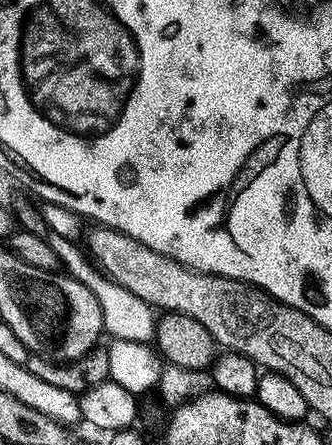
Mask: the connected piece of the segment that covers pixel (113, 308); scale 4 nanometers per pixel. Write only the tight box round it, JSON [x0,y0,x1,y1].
[46,232,157,343]

